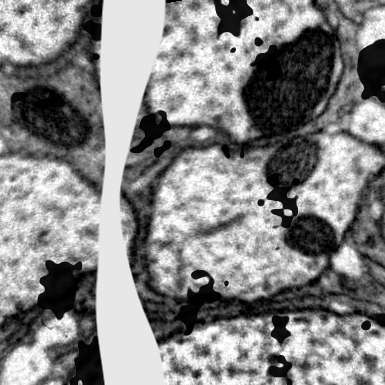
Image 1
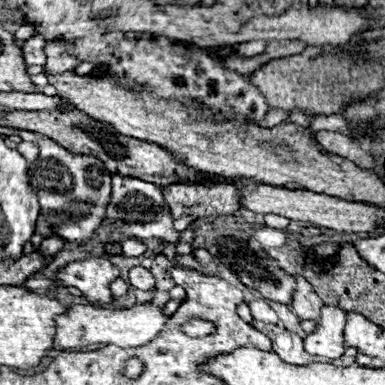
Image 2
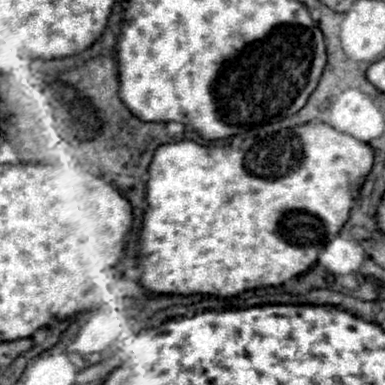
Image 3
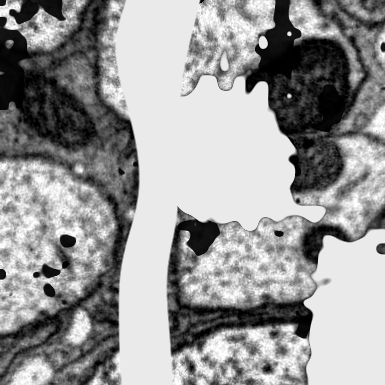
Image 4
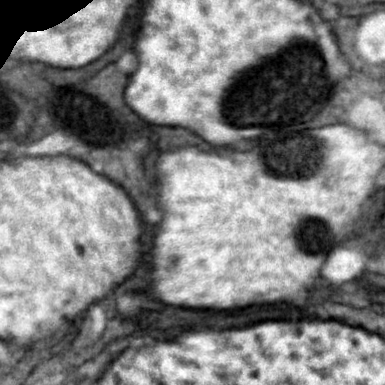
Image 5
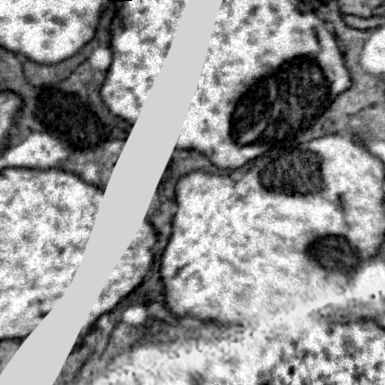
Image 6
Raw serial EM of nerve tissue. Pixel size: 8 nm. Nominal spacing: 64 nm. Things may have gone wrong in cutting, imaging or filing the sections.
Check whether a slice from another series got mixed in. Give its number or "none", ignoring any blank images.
2

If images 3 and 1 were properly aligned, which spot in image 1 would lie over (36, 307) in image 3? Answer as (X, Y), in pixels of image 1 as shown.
(7, 300)

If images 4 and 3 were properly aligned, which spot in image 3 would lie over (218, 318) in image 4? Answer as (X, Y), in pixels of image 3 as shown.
(197, 305)

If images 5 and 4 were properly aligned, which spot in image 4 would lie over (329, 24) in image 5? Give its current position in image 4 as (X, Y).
(351, 31)

